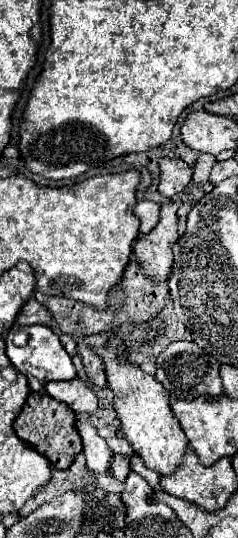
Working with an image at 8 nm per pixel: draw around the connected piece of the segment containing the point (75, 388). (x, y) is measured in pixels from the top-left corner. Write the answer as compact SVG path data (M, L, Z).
M67 380L67 382L47 382L45 392L59 400L65 402L75 414L95 414L97 412L97 396L95 392L81 380Z

